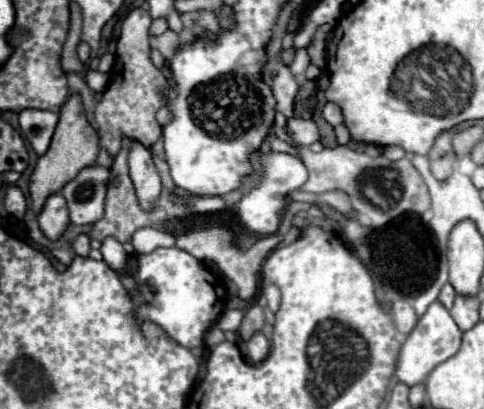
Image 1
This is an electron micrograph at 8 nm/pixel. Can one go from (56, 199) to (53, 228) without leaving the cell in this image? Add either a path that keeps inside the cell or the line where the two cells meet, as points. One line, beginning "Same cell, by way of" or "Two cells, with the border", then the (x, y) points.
Same cell, by way of (45, 217)

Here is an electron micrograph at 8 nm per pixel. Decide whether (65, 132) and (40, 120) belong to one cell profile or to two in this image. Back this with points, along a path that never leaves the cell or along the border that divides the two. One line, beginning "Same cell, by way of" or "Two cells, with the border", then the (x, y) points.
Two cells, with the border (39, 156), (44, 155), (44, 153), (46, 153), (46, 151), (49, 149), (54, 131), (56, 130), (59, 121), (59, 113)

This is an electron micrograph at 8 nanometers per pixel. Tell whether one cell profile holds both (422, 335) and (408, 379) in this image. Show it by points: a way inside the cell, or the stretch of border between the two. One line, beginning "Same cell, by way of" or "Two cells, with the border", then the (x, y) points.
Same cell, by way of (425, 357)

